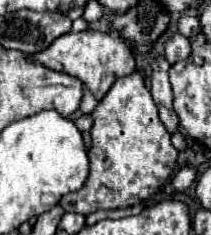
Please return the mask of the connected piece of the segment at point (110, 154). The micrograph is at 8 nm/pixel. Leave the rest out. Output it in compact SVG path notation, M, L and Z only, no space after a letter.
M140 73L120 77L106 97L92 111L90 175L80 191L60 199L64 211L90 215L98 209L126 209L148 201L176 169L178 151L170 143L170 133L158 117L158 109Z

